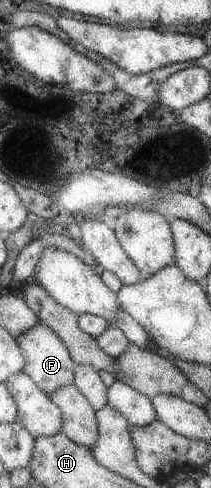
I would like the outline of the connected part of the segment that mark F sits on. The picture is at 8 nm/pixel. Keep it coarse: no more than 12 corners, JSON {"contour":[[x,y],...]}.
{"contour":[[43,323],[16,337],[24,372],[52,395],[80,365]]}

